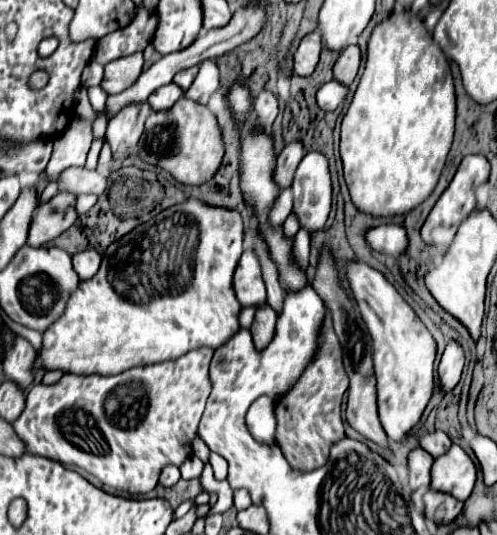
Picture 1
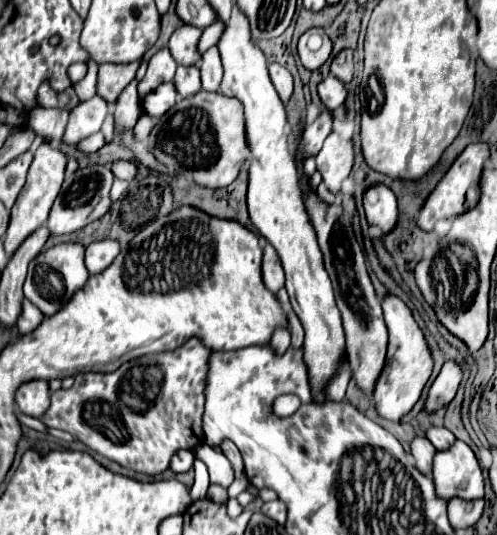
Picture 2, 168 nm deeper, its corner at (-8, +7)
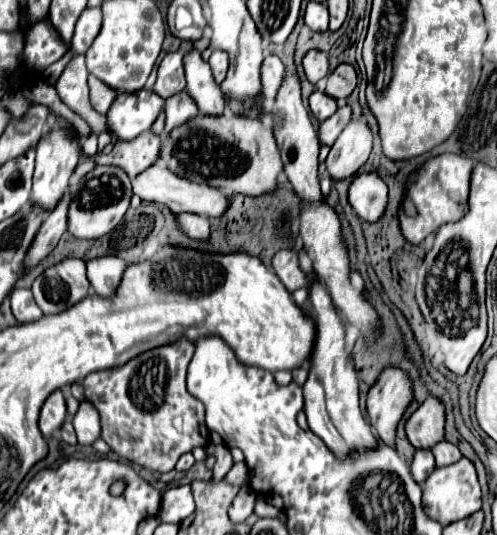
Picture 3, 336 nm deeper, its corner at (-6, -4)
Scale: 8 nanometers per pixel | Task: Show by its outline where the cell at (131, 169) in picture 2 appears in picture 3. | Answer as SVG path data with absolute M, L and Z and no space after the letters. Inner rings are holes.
M159 159L151 168L147 168L147 172L135 176L131 180L131 186L133 186L133 194L137 194L149 202L161 202L161 204L169 206L173 212L195 212L195 214L217 218L227 210L227 204L229 204L229 196L223 194L221 190L211 188L207 184L193 184L185 178L179 178L165 164L161 164Z

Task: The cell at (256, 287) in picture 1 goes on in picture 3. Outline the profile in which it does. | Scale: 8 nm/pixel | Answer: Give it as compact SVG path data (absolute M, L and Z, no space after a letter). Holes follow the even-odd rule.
M279 250L273 256L273 270L279 276L281 284L287 288L287 292L295 292L297 288L303 288L307 284L307 278L303 270L299 268L297 252L293 250Z

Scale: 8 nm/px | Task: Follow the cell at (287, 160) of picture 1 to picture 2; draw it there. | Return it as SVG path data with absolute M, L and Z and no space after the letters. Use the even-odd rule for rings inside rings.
M323 111L315 123L307 125L307 129L303 131L303 137L299 141L299 151L303 157L311 157L317 155L323 147L323 141L327 139L327 135L333 129L333 113L331 111Z

